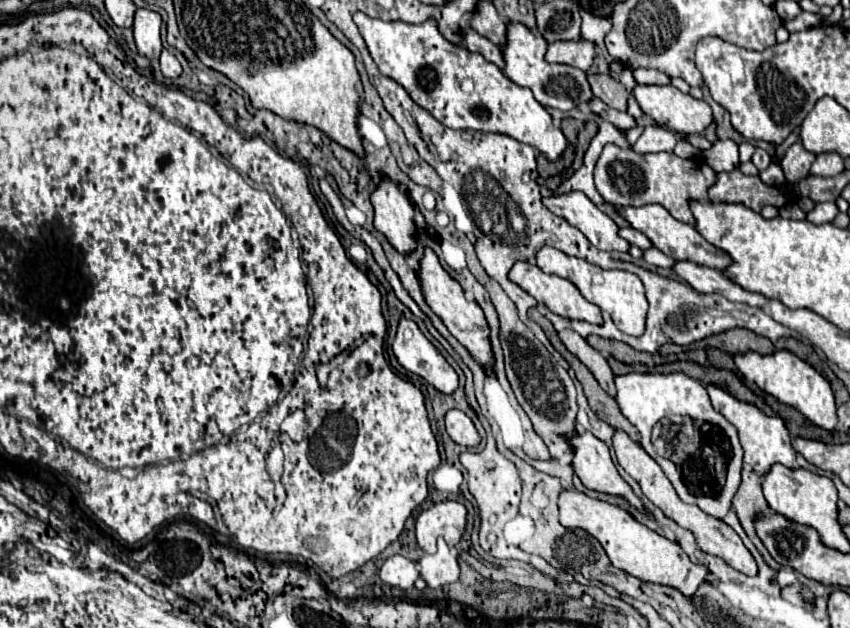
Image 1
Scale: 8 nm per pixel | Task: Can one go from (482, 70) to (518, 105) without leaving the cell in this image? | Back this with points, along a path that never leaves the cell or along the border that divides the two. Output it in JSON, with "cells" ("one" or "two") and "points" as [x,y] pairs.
{"cells":"one","points":[[515,97]]}

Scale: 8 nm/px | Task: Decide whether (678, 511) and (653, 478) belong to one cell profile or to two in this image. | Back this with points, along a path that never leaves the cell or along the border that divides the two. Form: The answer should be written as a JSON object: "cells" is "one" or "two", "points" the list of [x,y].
{"cells":"one","points":[[662,494]]}

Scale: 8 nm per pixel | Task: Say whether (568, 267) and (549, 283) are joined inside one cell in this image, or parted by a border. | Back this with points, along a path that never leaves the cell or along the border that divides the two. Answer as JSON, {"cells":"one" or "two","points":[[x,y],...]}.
{"cells":"two","points":[[535,262],[543,272],[555,274],[555,276],[560,276],[569,280],[569,282],[573,282],[579,289],[579,292],[602,311]]}

